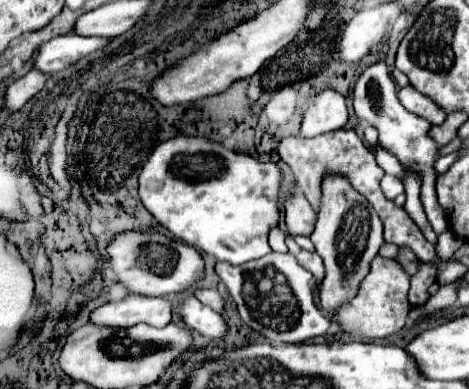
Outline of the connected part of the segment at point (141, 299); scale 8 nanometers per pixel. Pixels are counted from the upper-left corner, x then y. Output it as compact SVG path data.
M131 295L117 303L105 303L91 313L91 321L107 327L133 327L147 323L153 327L165 327L171 323L173 305L161 297Z

